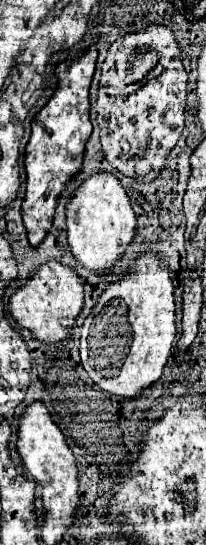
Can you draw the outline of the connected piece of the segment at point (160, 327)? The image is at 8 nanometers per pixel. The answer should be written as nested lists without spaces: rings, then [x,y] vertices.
[[[156,252],[140,254],[134,260],[132,272],[122,280],[110,284],[94,308],[96,316],[124,316],[124,322],[128,322],[128,330],[132,330],[132,338],[128,338],[128,354],[124,354],[124,366],[120,366],[120,374],[116,374],[116,378],[100,378],[100,374],[92,370],[92,362],[88,362],[88,358],[80,358],[82,366],[94,380],[94,384],[110,396],[134,400],[142,396],[142,390],[160,380],[176,336],[174,286],[170,280],[170,272],[162,266],[162,256]]]

